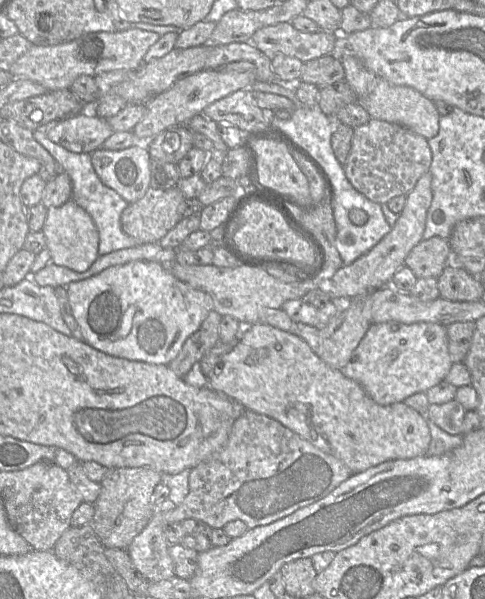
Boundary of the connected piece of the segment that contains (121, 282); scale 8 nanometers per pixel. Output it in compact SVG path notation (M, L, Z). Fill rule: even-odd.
M133 261L111 266L99 274L66 286L72 315L83 334L83 341L111 356L150 364L168 365L185 340L197 331L213 310L211 296L177 279L167 265L155 261Z

